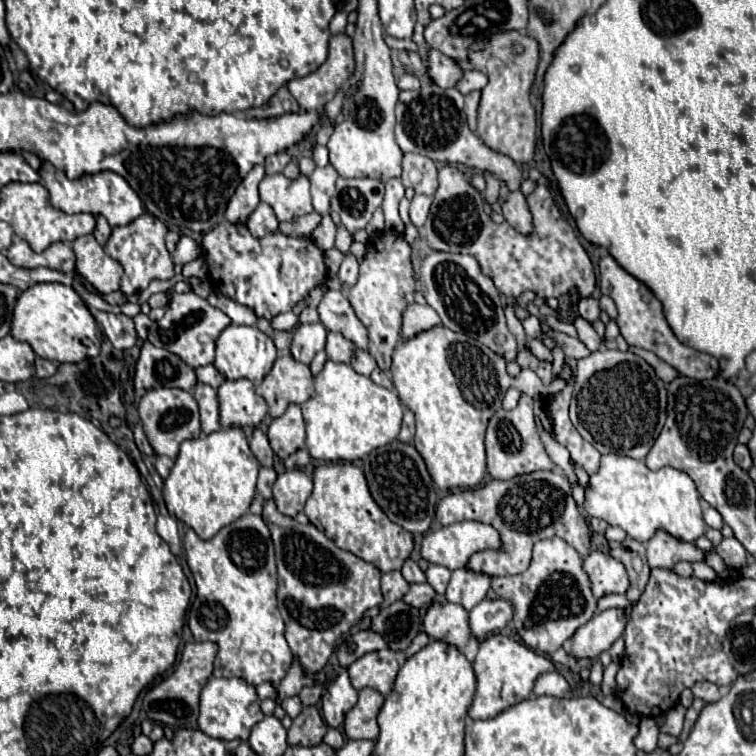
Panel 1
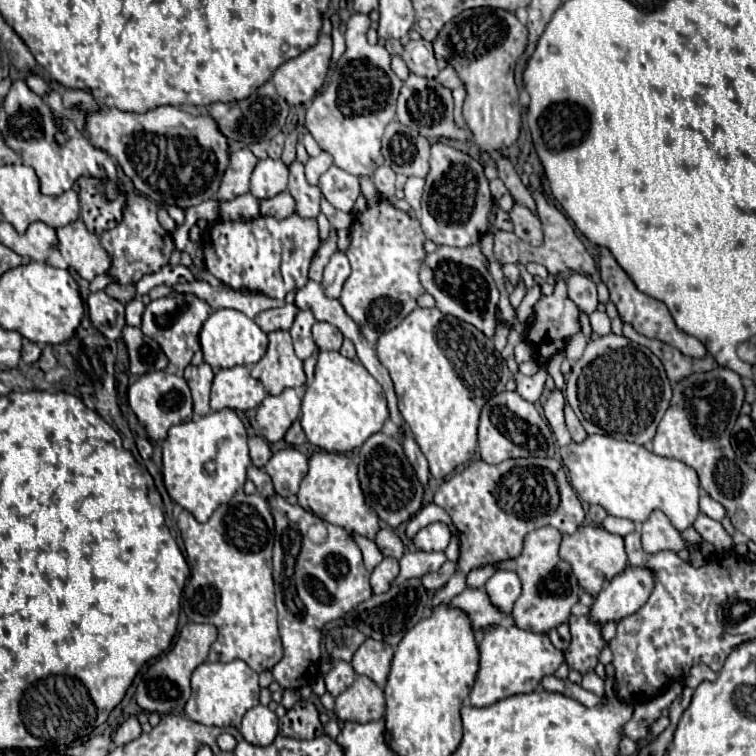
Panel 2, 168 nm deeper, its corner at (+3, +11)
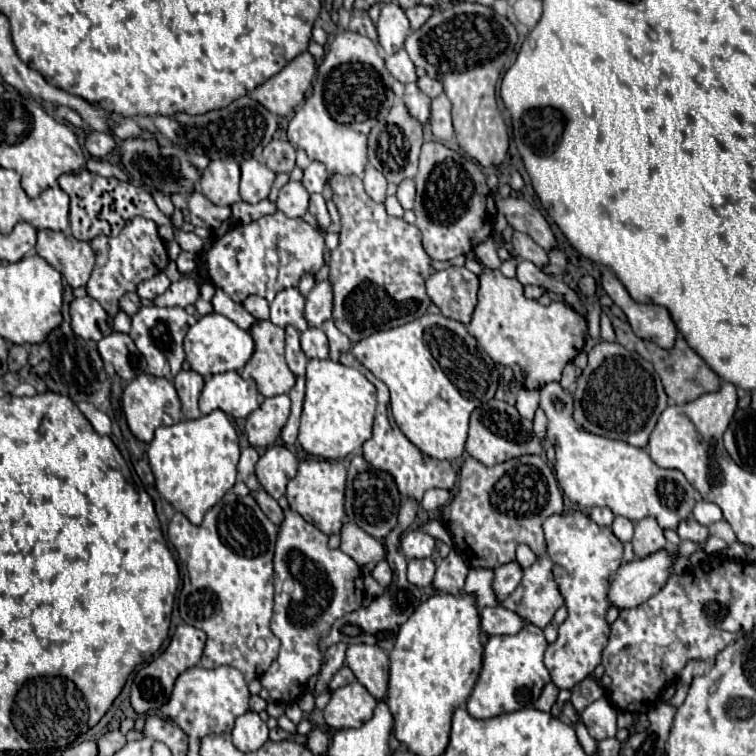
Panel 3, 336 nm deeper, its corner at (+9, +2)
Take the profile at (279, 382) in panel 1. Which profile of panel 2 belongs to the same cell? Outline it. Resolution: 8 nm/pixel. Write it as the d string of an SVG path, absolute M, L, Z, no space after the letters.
M289 332L269 334L267 354L253 366L251 376L255 376L273 396L281 394L285 388L305 386L303 362L293 352Z

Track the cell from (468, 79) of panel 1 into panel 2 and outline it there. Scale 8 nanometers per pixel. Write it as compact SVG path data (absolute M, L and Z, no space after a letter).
M445 66L441 72L439 72L439 76L437 76L437 82L441 82L443 86L447 86L447 88L459 88L461 86L461 80L459 80L459 74L455 72L455 68L451 68L451 66Z

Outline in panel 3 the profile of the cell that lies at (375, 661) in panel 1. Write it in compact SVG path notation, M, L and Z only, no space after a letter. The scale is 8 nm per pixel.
M349 645L347 665L357 681L377 699L385 699L389 689L389 657L377 645Z

